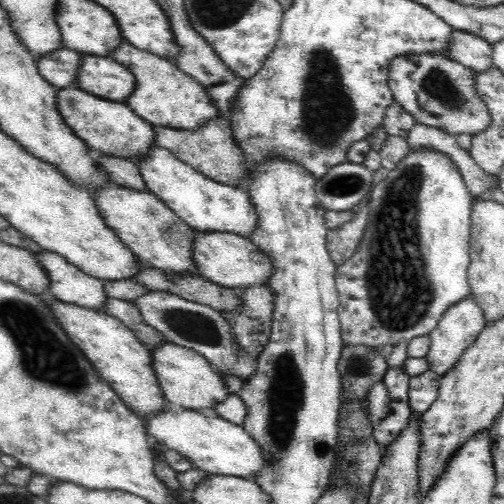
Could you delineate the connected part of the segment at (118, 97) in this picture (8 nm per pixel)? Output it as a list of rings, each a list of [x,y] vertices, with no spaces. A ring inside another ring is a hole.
[[[82,55],[76,86],[104,100],[125,103],[134,92],[136,79],[123,64],[111,57]]]

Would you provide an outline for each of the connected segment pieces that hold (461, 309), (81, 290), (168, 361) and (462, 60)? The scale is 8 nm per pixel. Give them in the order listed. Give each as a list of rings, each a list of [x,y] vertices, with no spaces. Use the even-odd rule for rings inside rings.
[[[472,295],[465,296],[456,304],[446,308],[437,322],[436,328],[429,334],[430,350],[425,356],[430,365],[429,369],[444,376],[458,362],[466,348],[478,338],[486,323],[482,308],[478,307]]]
[[[43,249],[35,256],[49,279],[52,296],[82,308],[104,311],[108,297],[104,291],[104,281],[84,275],[79,268],[55,252]]]
[[[165,341],[164,344],[152,348],[150,356],[158,385],[170,409],[188,408],[211,413],[213,408],[216,408],[220,402],[224,402],[229,395],[220,372],[209,363],[207,358],[189,348]]]
[[[452,29],[447,57],[476,73],[481,73],[493,64],[492,45],[468,31]]]

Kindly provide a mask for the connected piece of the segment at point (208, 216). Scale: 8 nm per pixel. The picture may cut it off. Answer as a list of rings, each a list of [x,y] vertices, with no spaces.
[[[153,148],[134,162],[142,174],[147,190],[154,193],[167,208],[197,232],[230,232],[250,237],[258,226],[258,216],[251,204],[249,191],[218,183],[198,173],[189,164],[164,148]]]

